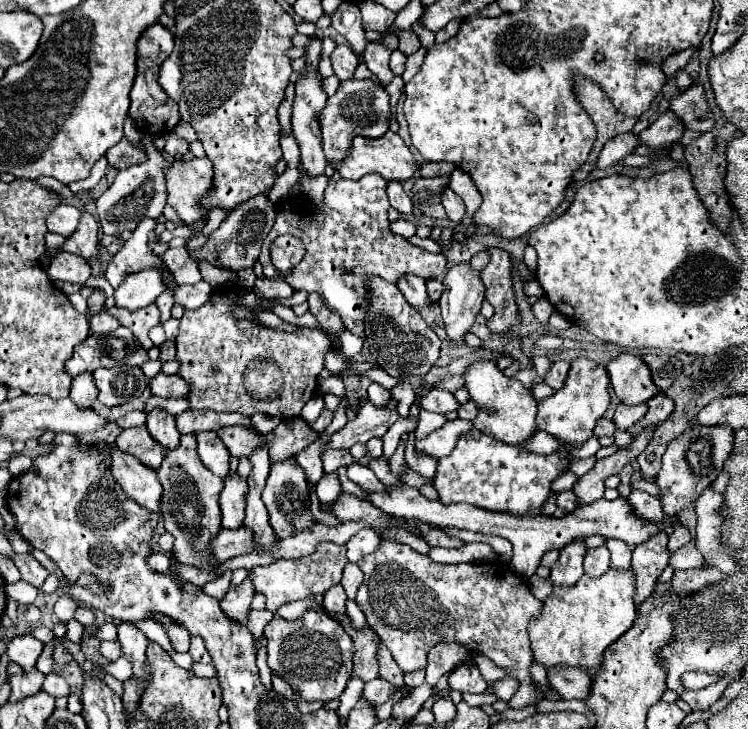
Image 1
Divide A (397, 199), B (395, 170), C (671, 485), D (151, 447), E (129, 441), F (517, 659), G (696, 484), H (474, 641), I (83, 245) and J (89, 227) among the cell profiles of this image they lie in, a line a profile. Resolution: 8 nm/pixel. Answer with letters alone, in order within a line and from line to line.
A
B
C G
D E
F H
I J

